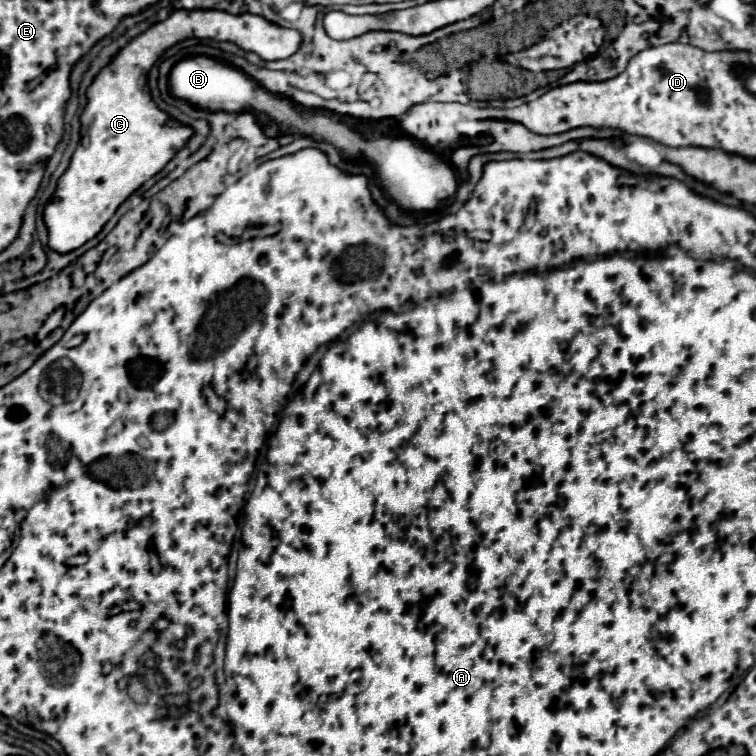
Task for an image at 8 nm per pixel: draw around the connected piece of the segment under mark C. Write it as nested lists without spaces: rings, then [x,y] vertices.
[[[175,10],[163,22],[153,24],[129,40],[113,56],[113,60],[101,68],[85,92],[87,104],[79,118],[81,142],[43,212],[51,250],[65,254],[97,236],[105,222],[115,214],[119,204],[123,204],[127,196],[133,194],[145,180],[161,172],[163,166],[191,138],[193,130],[189,126],[167,124],[169,116],[153,104],[151,94],[137,88],[141,72],[151,68],[167,48],[185,38],[233,42],[245,52],[259,54],[263,60],[287,58],[295,54],[301,44],[299,32],[277,26],[263,16],[233,16],[221,10]]]

